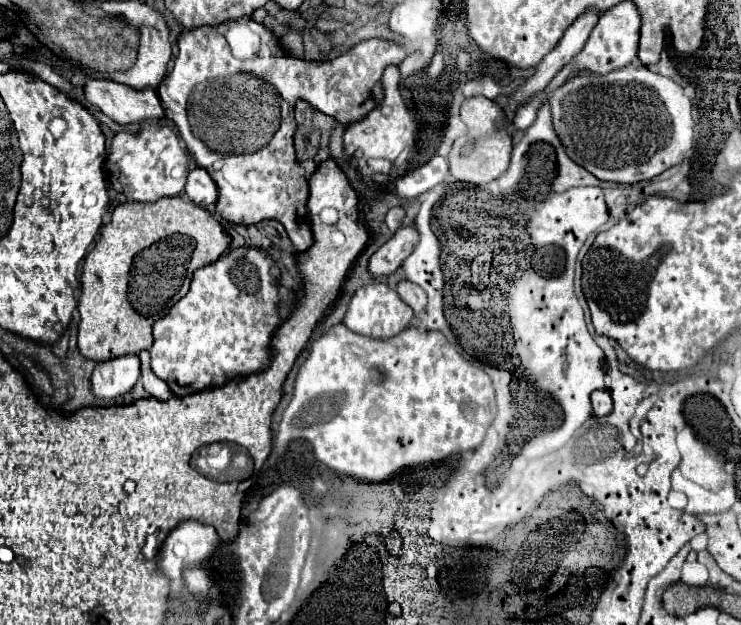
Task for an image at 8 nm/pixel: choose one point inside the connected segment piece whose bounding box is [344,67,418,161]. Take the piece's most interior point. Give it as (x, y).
(381, 134)

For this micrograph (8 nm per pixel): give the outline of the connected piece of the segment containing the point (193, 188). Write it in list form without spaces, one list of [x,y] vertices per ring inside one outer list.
[[[194,169],[188,173],[184,193],[192,203],[196,203],[200,207],[206,207],[206,205],[218,201],[216,183],[212,181],[212,177],[204,169]]]

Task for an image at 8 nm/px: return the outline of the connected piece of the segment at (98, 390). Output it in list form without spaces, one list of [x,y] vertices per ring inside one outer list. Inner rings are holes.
[[[124,355],[100,361],[92,373],[92,391],[100,399],[114,399],[128,393],[140,377],[138,355]]]

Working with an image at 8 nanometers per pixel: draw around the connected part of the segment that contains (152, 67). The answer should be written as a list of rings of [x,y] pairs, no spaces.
[[[122,3],[122,19],[128,25],[134,25],[140,29],[140,47],[138,47],[138,65],[132,67],[130,71],[124,71],[124,83],[134,87],[134,89],[144,89],[144,87],[158,87],[158,83],[164,79],[166,69],[168,69],[168,59],[170,59],[170,41],[168,41],[168,25],[162,17],[160,11],[146,3]]]

